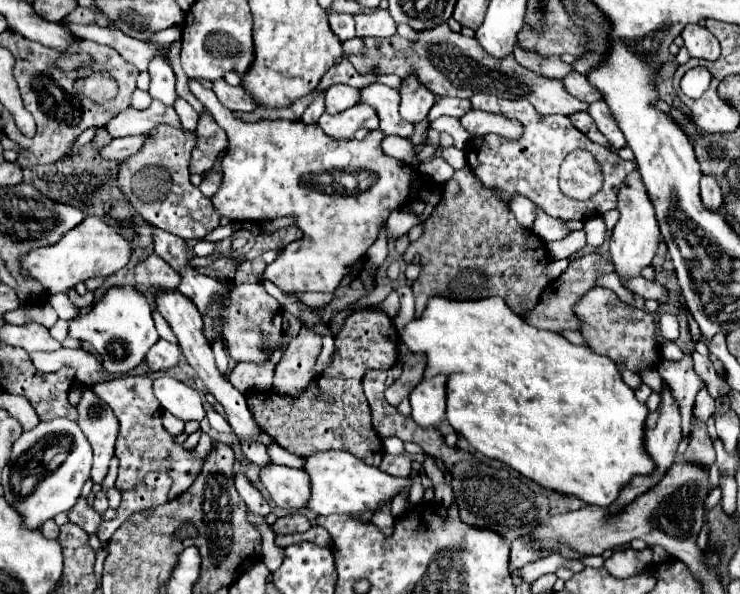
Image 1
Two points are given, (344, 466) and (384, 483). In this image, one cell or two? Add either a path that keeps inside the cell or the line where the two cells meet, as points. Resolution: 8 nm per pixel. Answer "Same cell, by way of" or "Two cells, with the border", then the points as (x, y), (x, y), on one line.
Same cell, by way of (364, 476)

